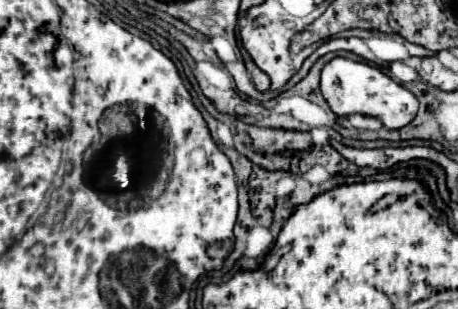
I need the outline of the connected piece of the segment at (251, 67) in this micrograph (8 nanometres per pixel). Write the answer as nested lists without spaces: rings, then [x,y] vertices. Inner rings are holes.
[[[238,39],[238,47],[240,49],[240,53],[245,65],[245,68],[247,68],[247,72],[251,74],[251,80],[253,80],[253,84],[255,84],[255,88],[259,90],[259,92],[265,92],[265,90],[269,90],[269,76],[265,74],[265,72],[261,72],[257,66],[255,66],[255,62],[251,60],[251,56],[245,52],[245,49],[243,48],[240,39]]]

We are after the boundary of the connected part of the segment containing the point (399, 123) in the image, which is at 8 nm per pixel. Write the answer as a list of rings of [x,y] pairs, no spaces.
[[[333,58],[321,72],[321,94],[327,100],[329,108],[337,116],[349,114],[365,114],[375,116],[389,130],[399,130],[407,126],[417,114],[417,98],[401,84],[391,80],[379,68],[369,66],[365,62],[353,62],[347,58]]]

